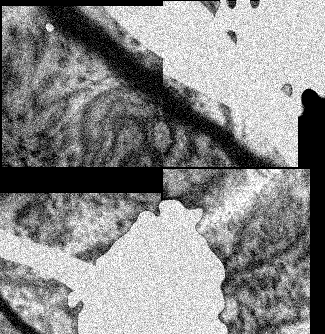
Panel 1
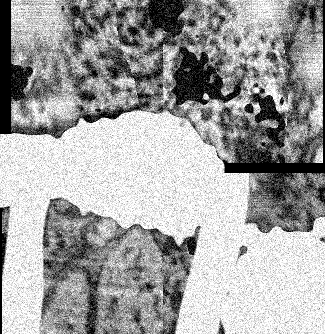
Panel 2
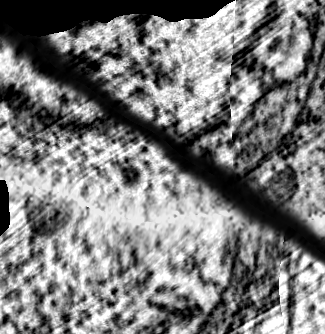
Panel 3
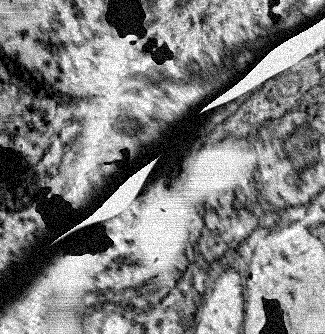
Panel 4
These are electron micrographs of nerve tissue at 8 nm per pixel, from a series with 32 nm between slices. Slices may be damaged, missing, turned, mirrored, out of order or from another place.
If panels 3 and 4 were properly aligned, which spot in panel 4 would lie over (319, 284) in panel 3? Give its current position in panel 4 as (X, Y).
(274, 289)

